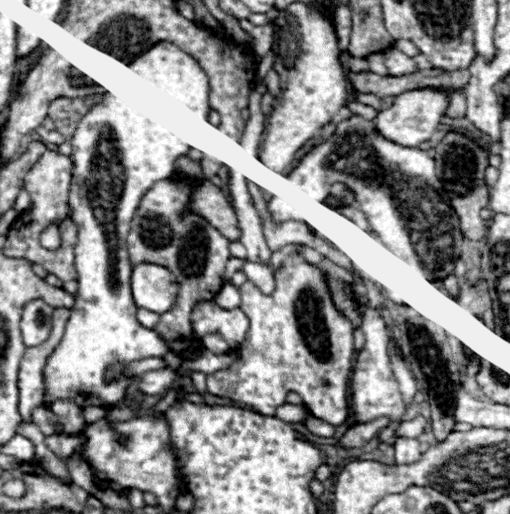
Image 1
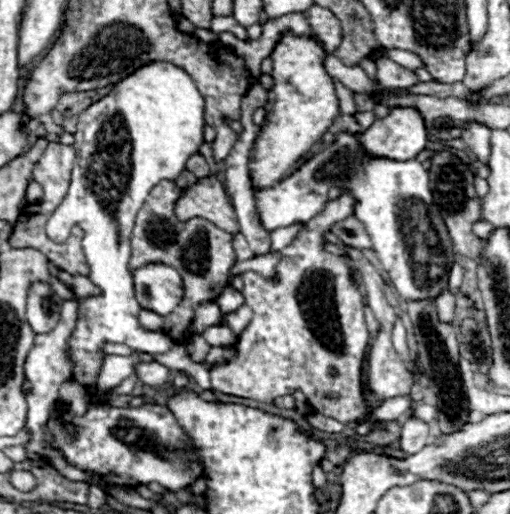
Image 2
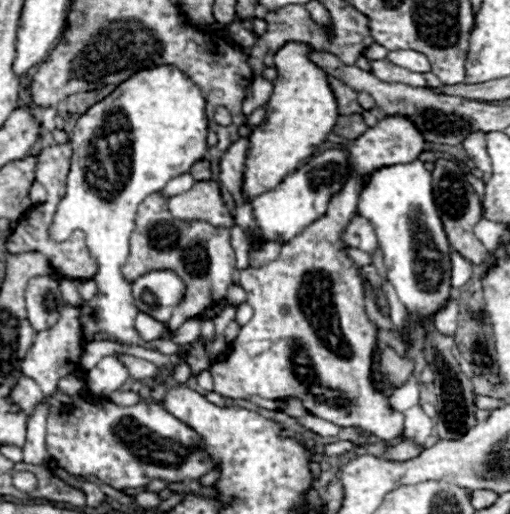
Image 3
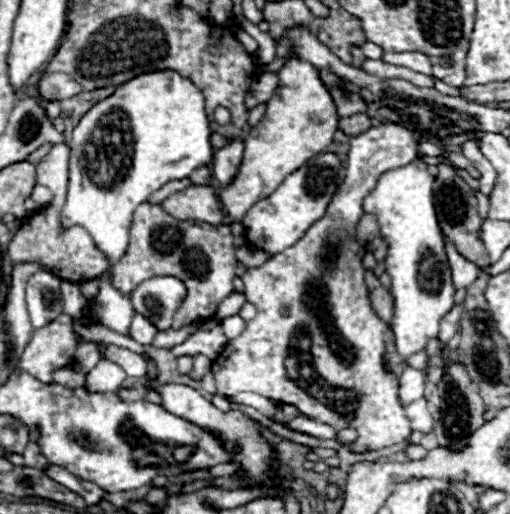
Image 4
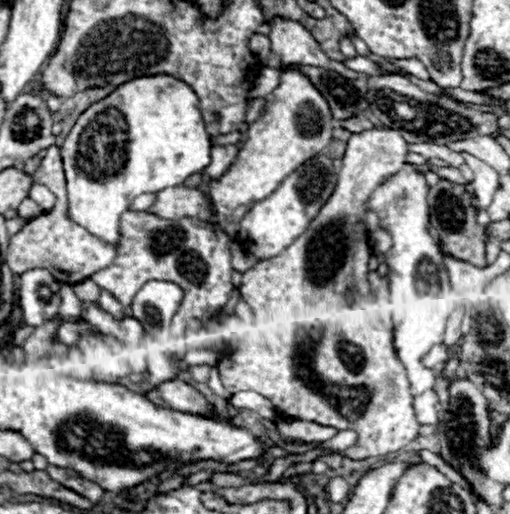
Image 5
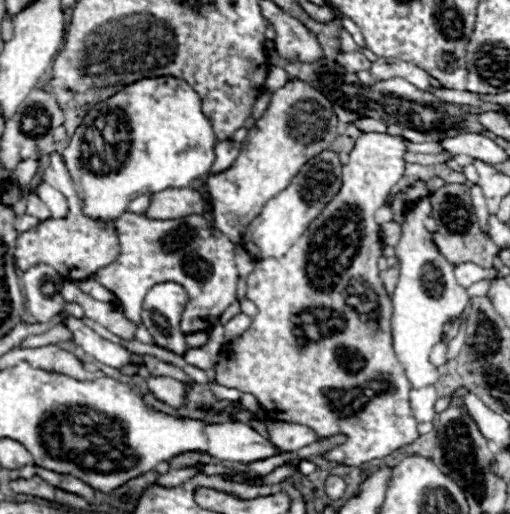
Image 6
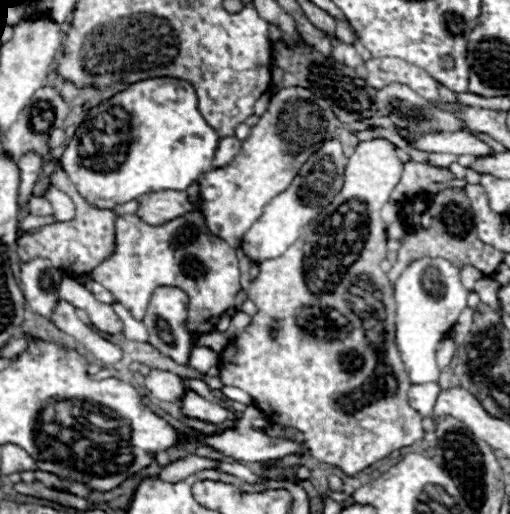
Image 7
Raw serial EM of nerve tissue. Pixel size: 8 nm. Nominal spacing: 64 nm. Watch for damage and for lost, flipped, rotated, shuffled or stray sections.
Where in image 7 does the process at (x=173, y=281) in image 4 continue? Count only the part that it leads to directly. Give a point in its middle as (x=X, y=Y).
(x=166, y=319)

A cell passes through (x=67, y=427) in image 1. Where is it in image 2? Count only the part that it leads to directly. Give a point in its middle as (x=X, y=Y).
(x=70, y=391)

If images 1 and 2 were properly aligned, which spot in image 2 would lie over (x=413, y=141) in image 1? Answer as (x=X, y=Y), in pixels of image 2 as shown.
(x=406, y=152)

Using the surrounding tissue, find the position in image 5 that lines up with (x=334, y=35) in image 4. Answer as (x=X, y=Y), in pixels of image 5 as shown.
(x=330, y=35)

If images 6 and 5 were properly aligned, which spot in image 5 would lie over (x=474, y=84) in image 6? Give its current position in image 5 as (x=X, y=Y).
(x=470, y=84)

